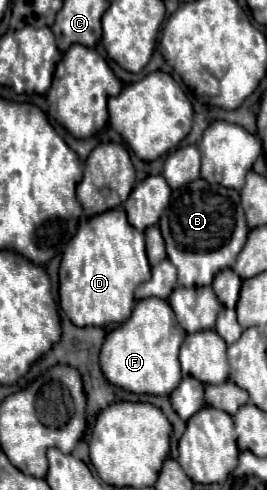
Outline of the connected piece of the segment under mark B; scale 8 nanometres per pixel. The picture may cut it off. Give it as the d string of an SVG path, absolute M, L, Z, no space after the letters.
M204 178L172 192L170 204L160 218L160 230L168 258L178 268L178 284L184 284L186 288L210 286L216 272L230 268L236 262L236 256L248 236L240 194L218 184L210 184Z

